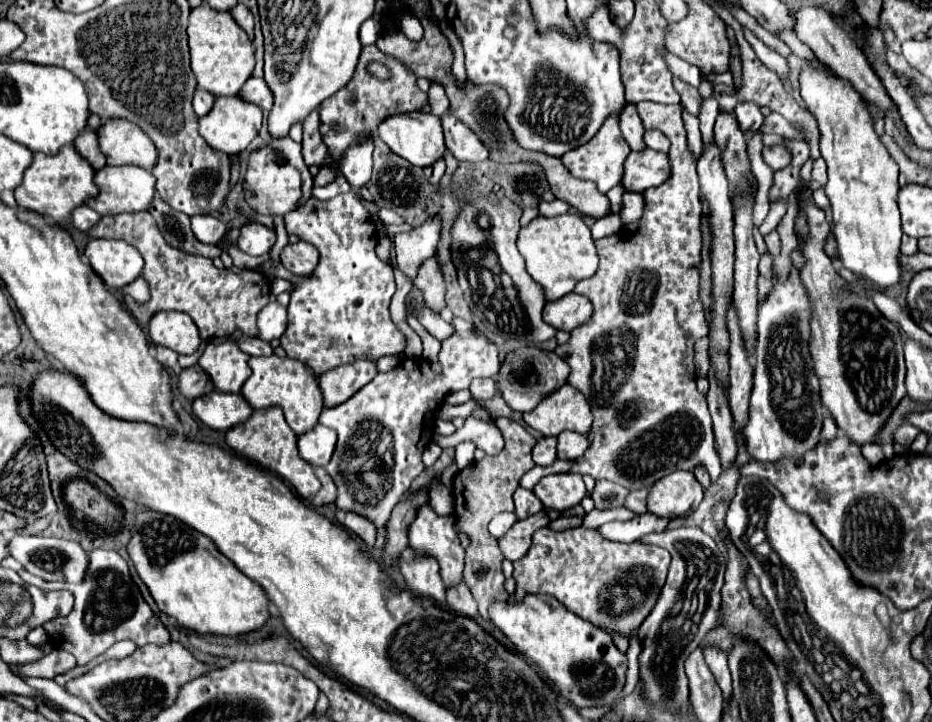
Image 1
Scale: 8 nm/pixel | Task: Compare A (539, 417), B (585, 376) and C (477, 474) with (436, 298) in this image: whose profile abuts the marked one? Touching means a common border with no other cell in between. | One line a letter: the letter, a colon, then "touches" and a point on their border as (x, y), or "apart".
A: apart
B: apart
C: apart

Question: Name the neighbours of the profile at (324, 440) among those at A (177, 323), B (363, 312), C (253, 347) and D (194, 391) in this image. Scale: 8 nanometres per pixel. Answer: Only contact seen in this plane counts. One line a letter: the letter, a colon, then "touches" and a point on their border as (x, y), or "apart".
A: apart
B: apart
C: apart
D: apart

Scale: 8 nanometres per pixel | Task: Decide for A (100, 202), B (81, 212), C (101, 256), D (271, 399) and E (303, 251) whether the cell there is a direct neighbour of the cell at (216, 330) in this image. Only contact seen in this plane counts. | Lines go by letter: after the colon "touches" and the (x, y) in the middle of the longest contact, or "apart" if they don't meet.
A: touches (124, 212)
B: touches (93, 224)
C: touches (125, 242)
D: apart
E: apart

